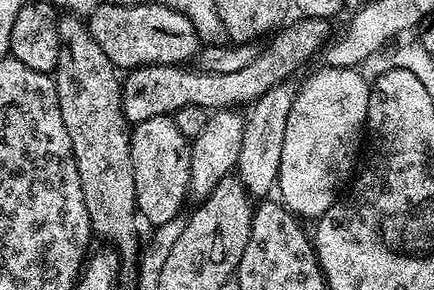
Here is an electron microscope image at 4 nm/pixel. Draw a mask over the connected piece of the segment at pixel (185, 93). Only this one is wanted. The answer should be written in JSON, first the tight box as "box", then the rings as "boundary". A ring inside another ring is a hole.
{"box":[122,18,333,125],"boundary":[[[297,18],[297,23],[289,22],[280,28],[271,36],[268,48],[261,50],[254,57],[254,61],[250,61],[250,65],[244,66],[243,69],[237,69],[234,73],[214,73],[213,71],[201,71],[189,68],[184,65],[157,65],[155,67],[138,67],[129,70],[122,79],[122,90],[124,93],[124,115],[127,117],[129,124],[135,125],[142,121],[150,121],[150,117],[158,117],[159,115],[175,116],[178,109],[182,109],[186,105],[198,105],[199,107],[207,107],[209,109],[240,109],[245,105],[251,105],[256,100],[262,98],[272,87],[291,80],[291,75],[299,69],[303,63],[308,63],[312,58],[319,56],[325,50],[326,44],[329,42],[330,36],[333,34],[333,24],[326,19],[306,19]]]}

